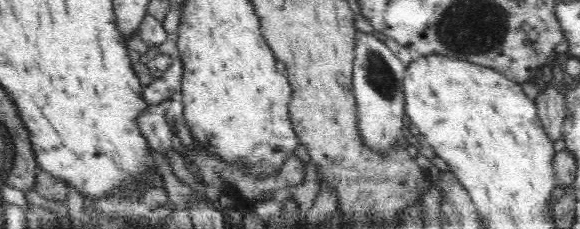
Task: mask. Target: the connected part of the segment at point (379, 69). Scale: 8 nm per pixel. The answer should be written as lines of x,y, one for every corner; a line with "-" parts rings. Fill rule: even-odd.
359,31
356,34
352,60
352,94
356,100
356,132
365,145
377,153
386,153
403,130
405,94
403,78
407,65
375,35

